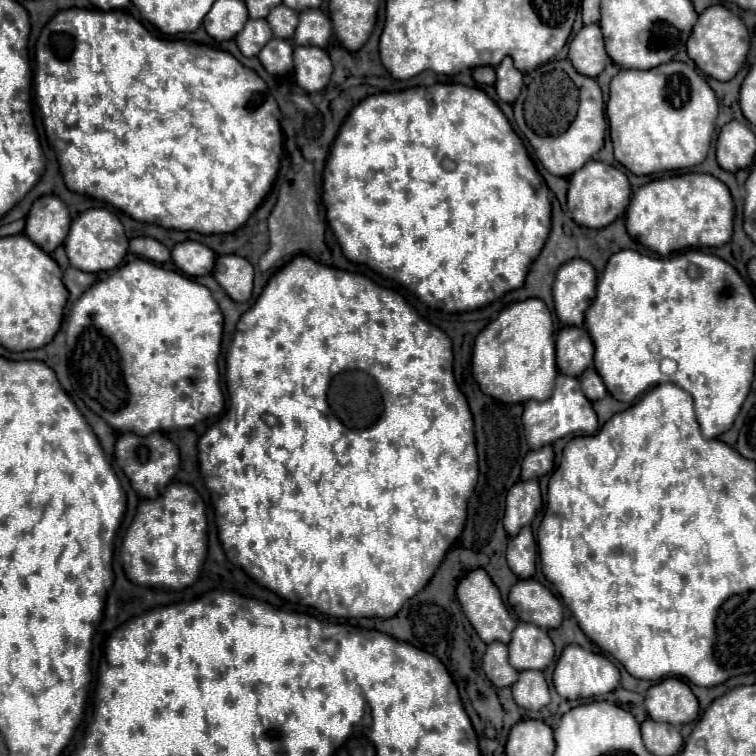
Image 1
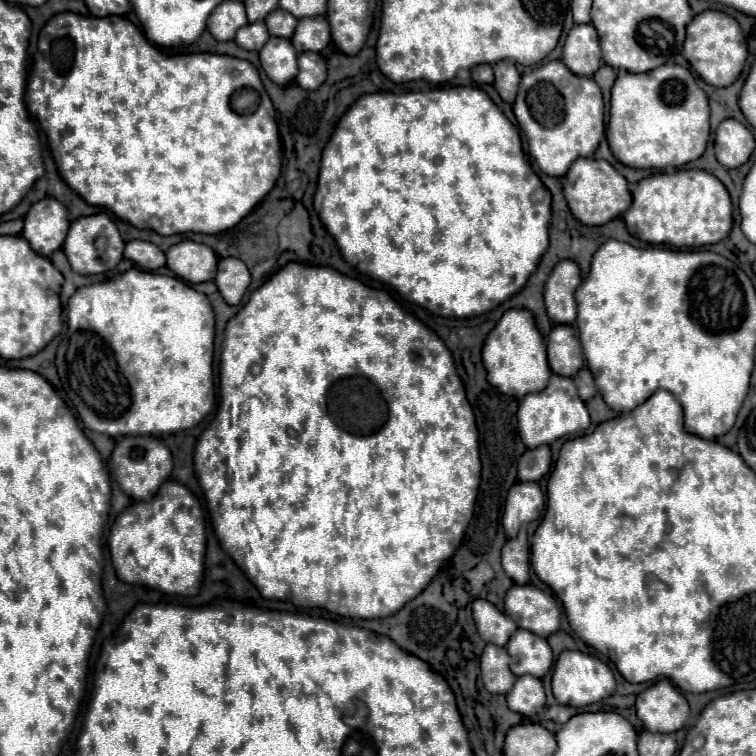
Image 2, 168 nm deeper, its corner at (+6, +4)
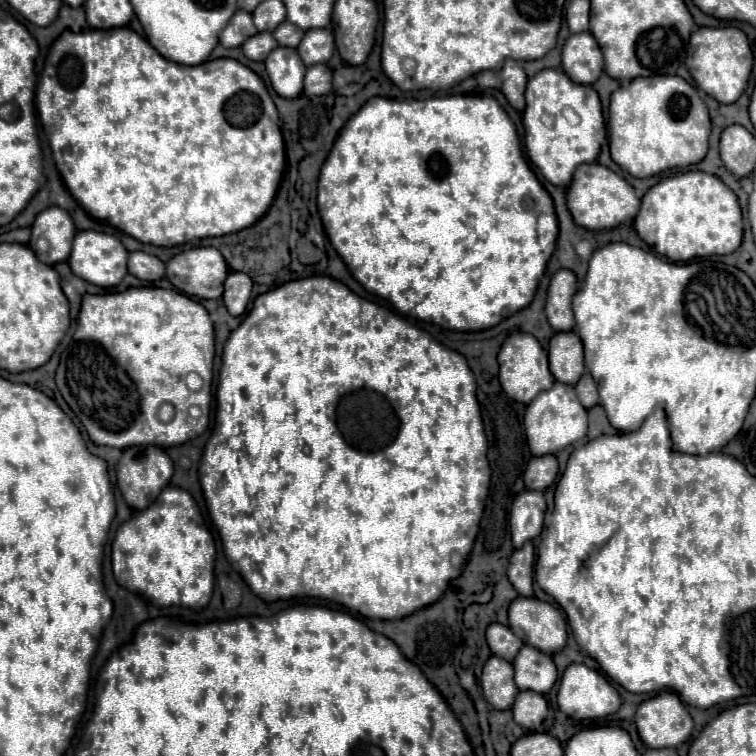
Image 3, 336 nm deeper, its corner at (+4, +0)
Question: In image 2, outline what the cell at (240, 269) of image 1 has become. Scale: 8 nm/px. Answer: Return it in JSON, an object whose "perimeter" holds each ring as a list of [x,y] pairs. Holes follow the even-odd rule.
{"perimeter":[[[224,258],[218,262],[218,274],[214,282],[226,304],[236,306],[242,302],[242,296],[250,286],[250,272],[242,260]]]}

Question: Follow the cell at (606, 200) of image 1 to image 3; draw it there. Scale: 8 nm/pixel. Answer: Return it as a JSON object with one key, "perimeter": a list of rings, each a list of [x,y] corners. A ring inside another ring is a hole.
{"perimeter":[[[592,162],[580,164],[576,168],[572,184],[568,188],[568,208],[578,226],[584,226],[588,230],[602,230],[614,228],[624,222],[632,222],[640,208],[640,200],[634,194],[634,188],[622,176],[598,162]]]}

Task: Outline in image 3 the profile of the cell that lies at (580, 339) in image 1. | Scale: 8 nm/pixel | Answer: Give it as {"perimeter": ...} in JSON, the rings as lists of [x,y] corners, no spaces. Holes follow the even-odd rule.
{"perimeter":[[[558,332],[550,338],[548,348],[550,372],[558,382],[576,384],[584,372],[582,342],[576,332]]]}

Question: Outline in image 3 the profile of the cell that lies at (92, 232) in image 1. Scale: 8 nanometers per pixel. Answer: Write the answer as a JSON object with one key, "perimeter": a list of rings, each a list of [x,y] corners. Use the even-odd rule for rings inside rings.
{"perimeter":[[[82,230],[76,234],[68,264],[72,272],[98,286],[116,286],[126,274],[128,250],[114,234]]]}

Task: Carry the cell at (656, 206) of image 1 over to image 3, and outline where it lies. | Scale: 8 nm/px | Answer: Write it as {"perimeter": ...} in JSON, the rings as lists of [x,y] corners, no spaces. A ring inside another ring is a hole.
{"perimeter":[[[690,170],[660,180],[642,196],[634,228],[658,254],[674,262],[688,262],[692,258],[734,252],[742,242],[742,212],[736,194],[720,178]]]}

